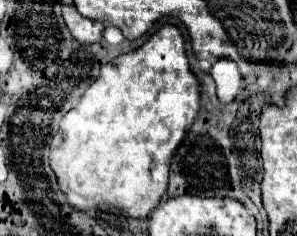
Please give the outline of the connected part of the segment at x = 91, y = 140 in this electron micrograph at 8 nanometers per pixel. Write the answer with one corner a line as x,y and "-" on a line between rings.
167,24
139,50
127,52
105,64
99,78
81,96
79,104
61,118
59,130
49,144
49,160
59,188
67,198
67,204
81,212
109,206
115,214
145,220
147,214
161,202
167,190
171,156
193,124
197,112
199,82
189,70
181,32

